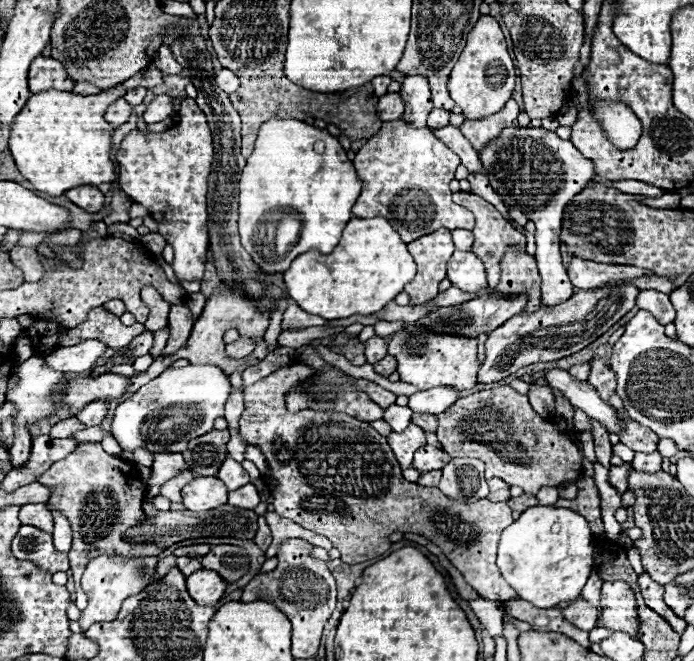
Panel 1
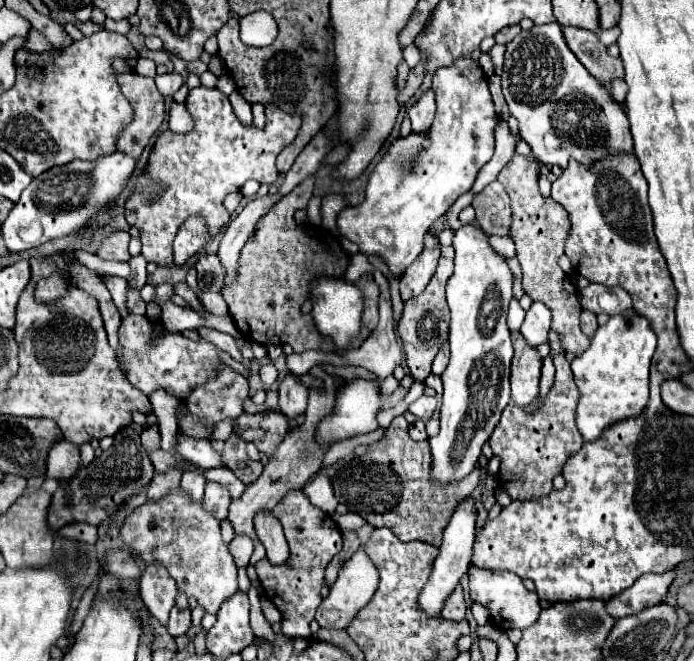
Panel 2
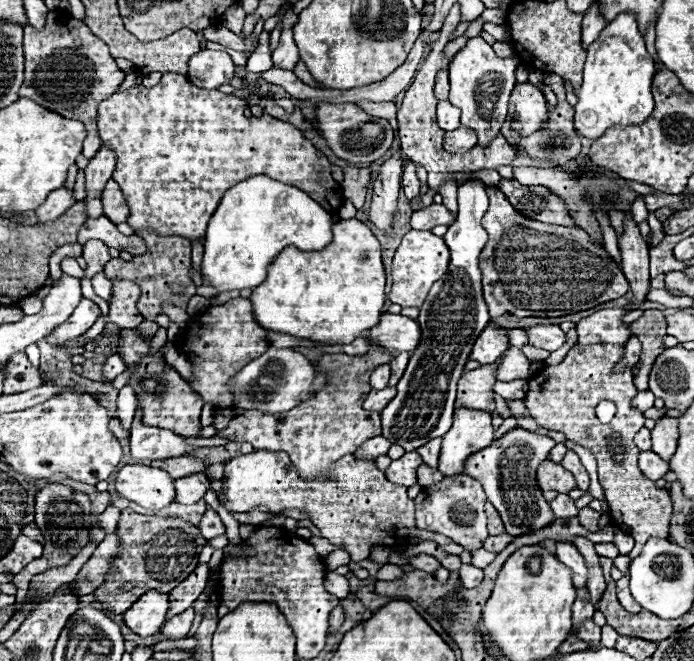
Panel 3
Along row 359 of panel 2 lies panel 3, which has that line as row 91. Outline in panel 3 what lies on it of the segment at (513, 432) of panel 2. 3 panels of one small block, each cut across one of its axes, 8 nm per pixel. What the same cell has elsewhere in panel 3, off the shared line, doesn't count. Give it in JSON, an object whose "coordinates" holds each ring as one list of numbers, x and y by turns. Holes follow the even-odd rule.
{"coordinates":[[546,74,544,84,558,94,560,102,556,108,550,108,548,112,550,118,544,124,544,130,520,142,522,154,530,158,540,158,540,160,554,160,556,166,562,166,580,154,580,138,576,136,576,130,572,124,574,108,566,102,566,88,560,76]]}

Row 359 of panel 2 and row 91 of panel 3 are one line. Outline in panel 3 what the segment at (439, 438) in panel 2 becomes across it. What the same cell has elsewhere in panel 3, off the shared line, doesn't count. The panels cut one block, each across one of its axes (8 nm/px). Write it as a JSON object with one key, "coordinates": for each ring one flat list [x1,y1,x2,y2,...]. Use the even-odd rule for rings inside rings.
{"coordinates":[[480,36,470,38,468,44,450,62,450,102,462,110,462,126,476,132,478,146,482,148,498,136,500,126,506,120,506,106,516,86,514,70,518,64,518,56,498,58,492,46]]}

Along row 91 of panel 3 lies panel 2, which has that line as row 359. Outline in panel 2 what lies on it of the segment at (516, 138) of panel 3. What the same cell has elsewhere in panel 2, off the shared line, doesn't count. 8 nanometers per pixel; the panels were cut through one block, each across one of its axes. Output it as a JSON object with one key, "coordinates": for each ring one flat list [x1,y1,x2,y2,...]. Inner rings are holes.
{"coordinates":[[512,332,514,358,512,358,512,402,518,408,530,406,538,398,538,380,542,360,534,348,530,348,520,332]]}

